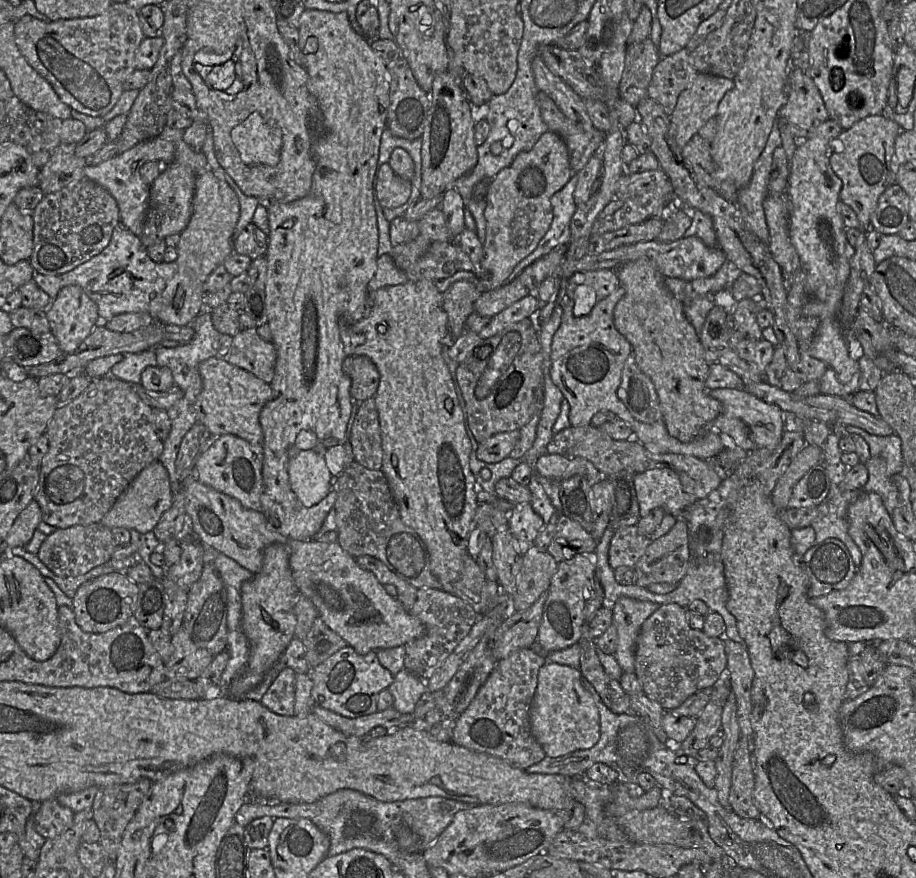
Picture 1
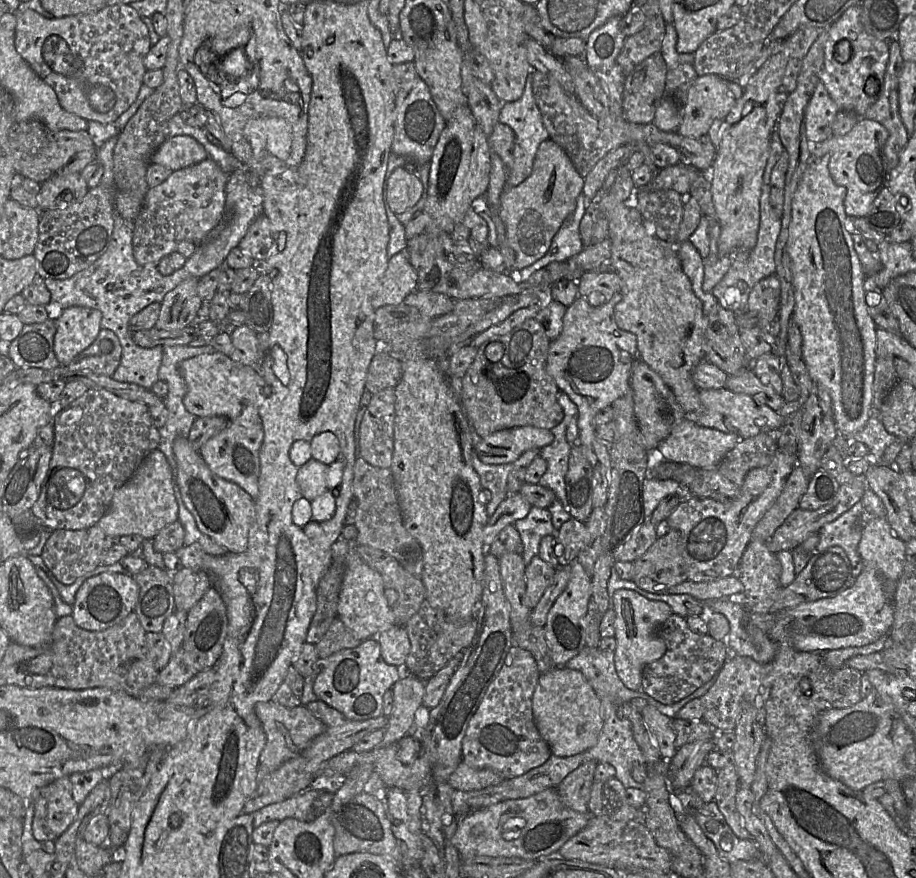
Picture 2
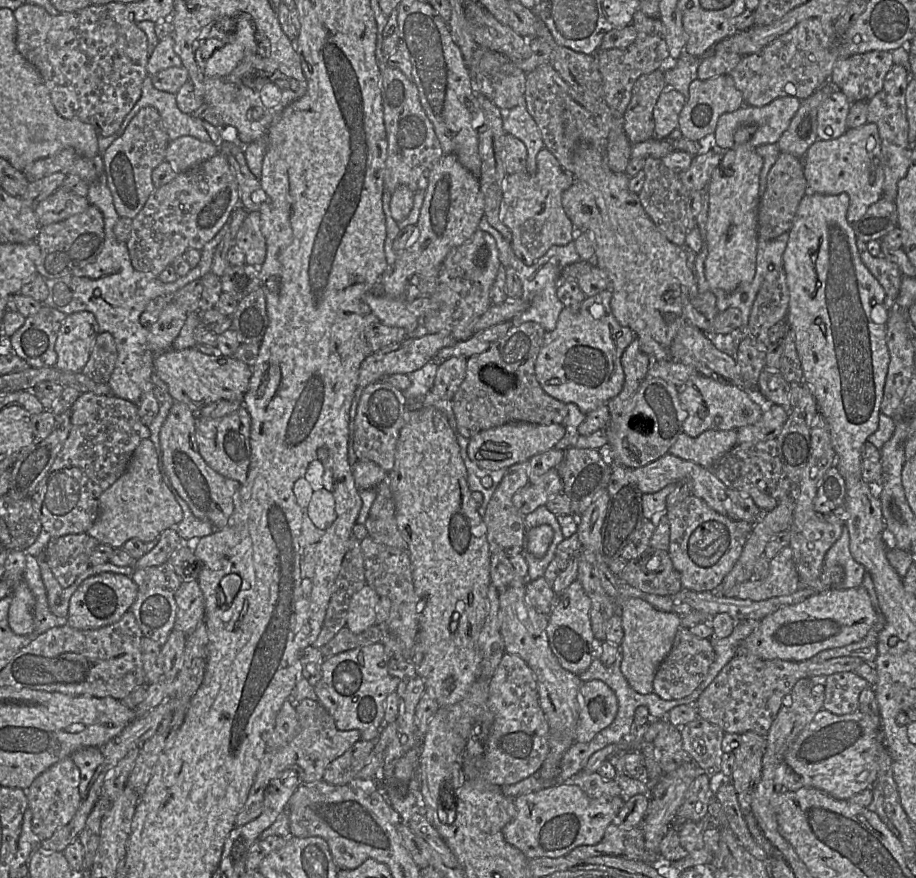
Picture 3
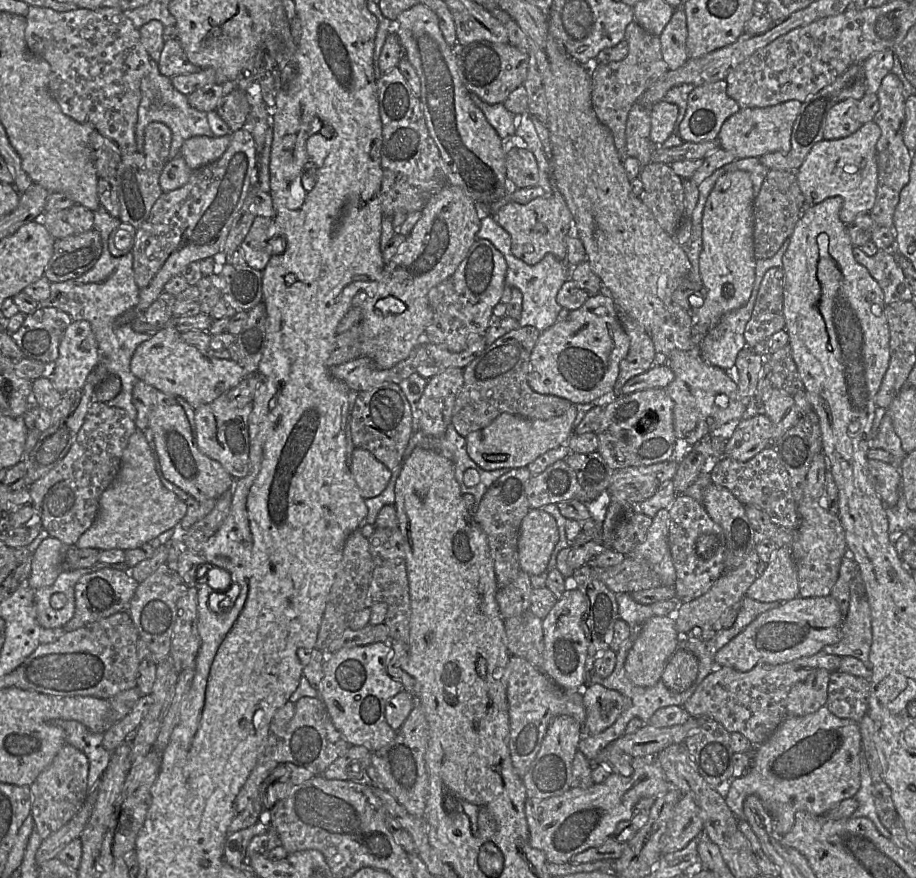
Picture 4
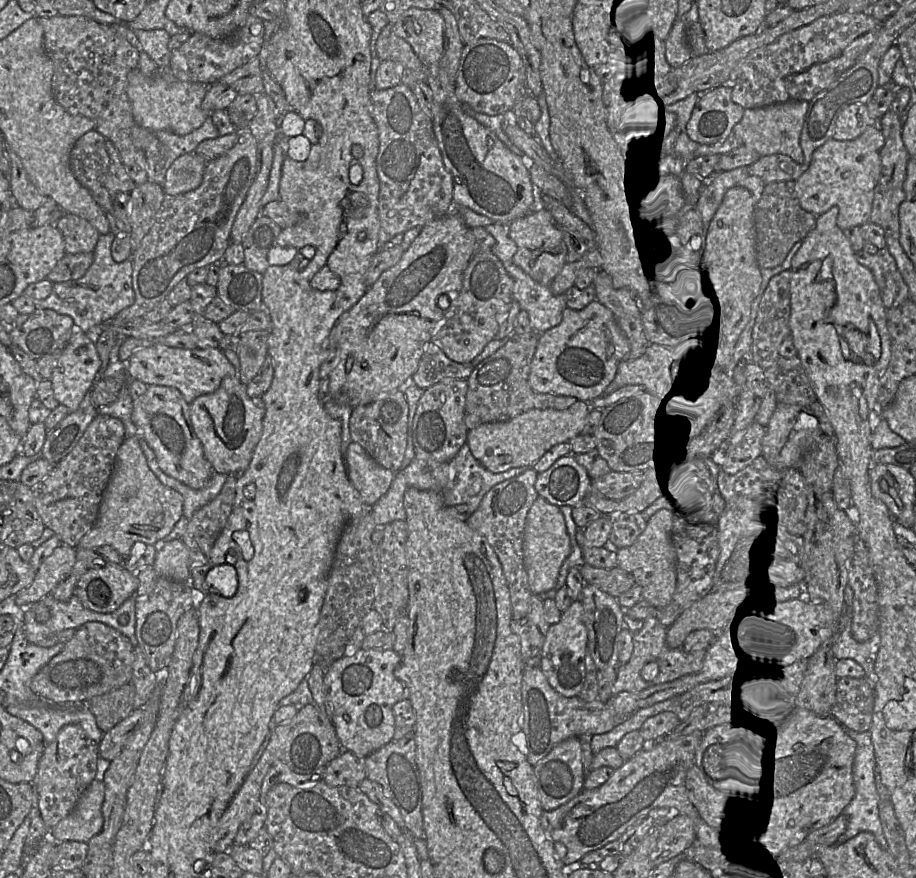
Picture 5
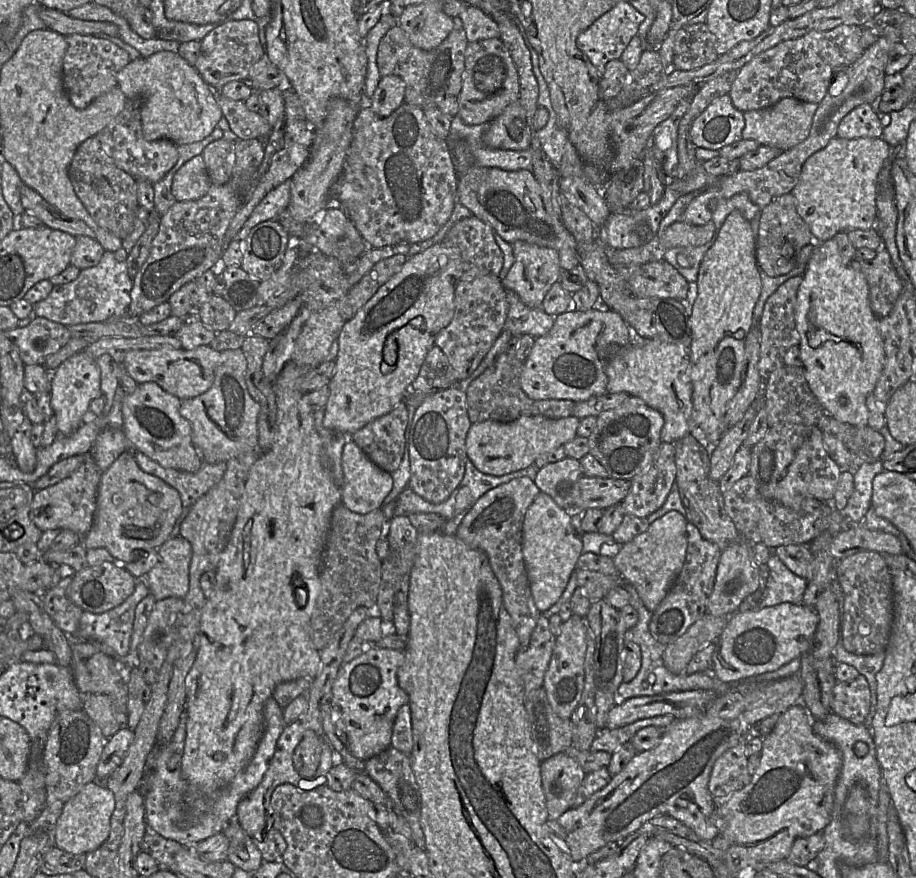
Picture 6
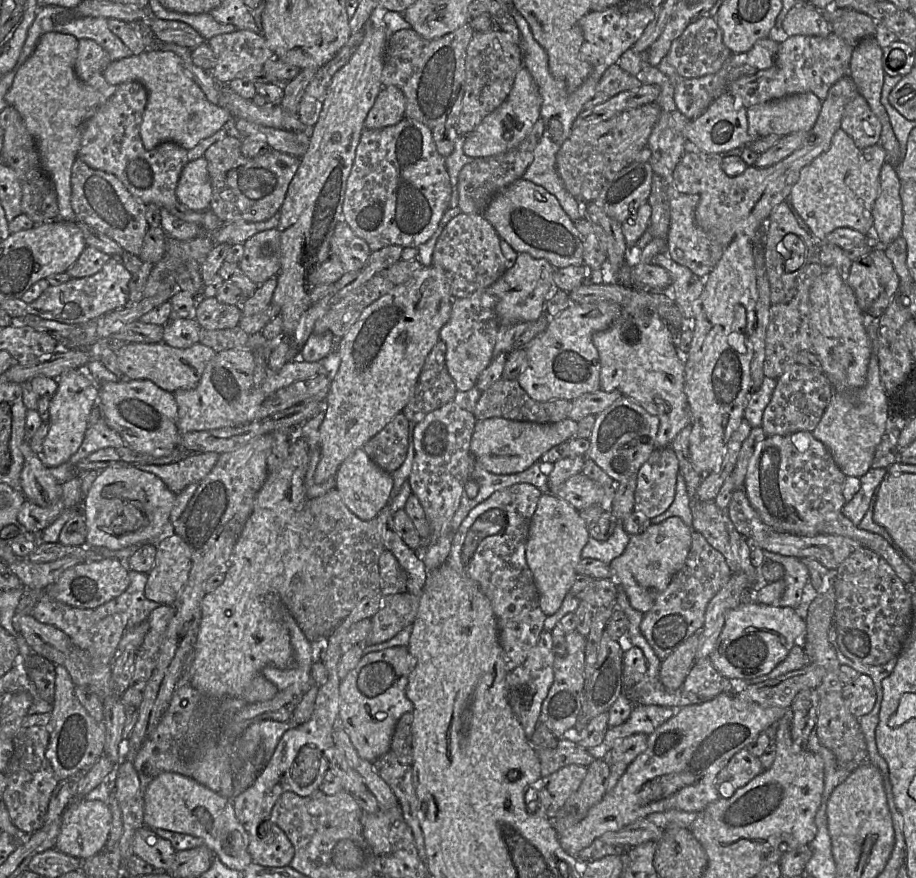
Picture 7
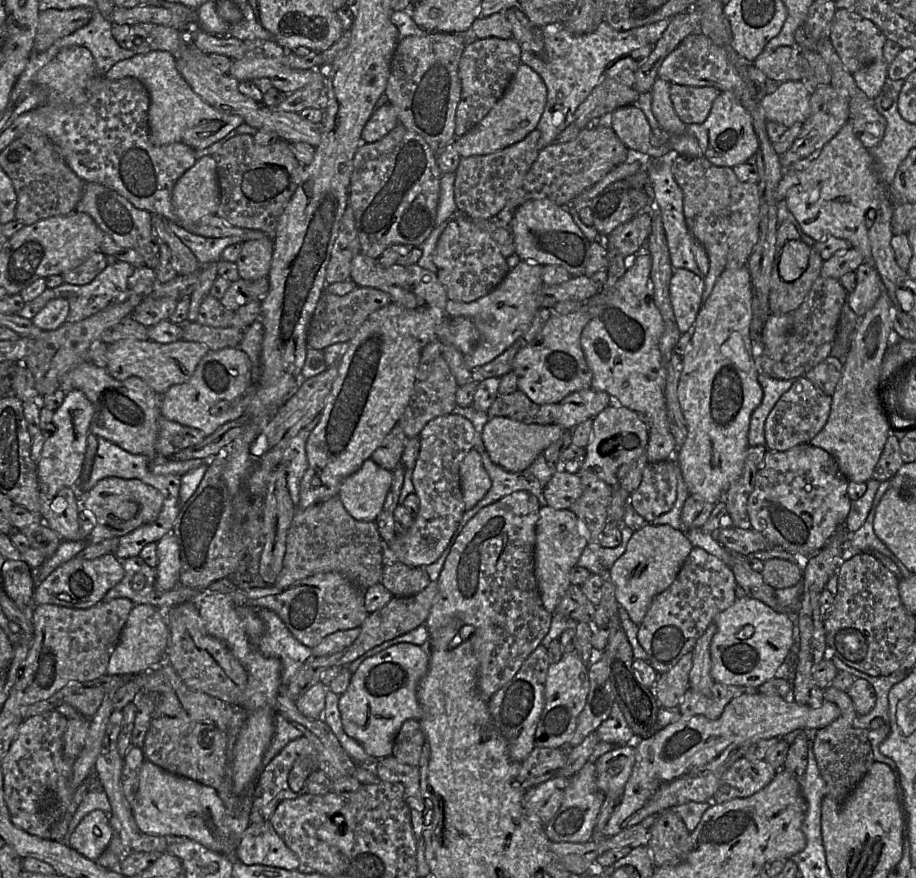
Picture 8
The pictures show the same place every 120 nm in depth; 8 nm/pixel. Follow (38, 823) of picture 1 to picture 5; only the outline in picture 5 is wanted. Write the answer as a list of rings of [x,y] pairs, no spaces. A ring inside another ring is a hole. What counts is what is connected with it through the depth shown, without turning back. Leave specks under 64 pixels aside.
[[[77,724],[64,726],[45,747],[32,785],[38,796],[41,818],[48,830],[53,829],[73,811],[79,798],[95,778],[99,756],[99,745]]]

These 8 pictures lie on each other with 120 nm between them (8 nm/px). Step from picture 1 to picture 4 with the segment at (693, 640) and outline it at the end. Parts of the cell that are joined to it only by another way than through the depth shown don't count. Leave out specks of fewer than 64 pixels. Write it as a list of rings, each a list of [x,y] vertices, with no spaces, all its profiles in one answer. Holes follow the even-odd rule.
[[[678,648],[667,662],[661,680],[673,691],[688,689],[698,675],[698,659],[691,652]]]

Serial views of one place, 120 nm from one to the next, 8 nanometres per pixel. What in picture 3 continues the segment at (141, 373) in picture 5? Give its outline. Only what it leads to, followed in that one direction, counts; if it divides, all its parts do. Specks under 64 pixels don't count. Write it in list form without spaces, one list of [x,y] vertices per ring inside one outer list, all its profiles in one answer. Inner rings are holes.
[[[171,301],[149,329],[148,350],[153,353],[154,371],[166,383],[170,396],[199,413],[220,400],[243,401],[248,390],[252,368],[246,363],[223,355],[207,355],[197,347],[175,350],[173,341],[179,335],[189,313]]]

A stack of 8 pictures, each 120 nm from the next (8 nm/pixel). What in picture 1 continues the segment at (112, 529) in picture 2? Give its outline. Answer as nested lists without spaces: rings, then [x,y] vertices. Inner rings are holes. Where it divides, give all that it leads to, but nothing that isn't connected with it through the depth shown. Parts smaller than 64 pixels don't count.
[[[157,460],[145,467],[133,479],[100,523],[110,530],[126,528],[145,534],[155,528],[162,514],[171,507],[171,504],[172,491],[168,472],[164,465]]]

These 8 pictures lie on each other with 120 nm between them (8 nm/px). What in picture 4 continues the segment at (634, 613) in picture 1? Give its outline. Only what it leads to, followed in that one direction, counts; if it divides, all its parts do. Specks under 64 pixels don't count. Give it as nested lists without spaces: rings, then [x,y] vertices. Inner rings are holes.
[[[652,616],[642,626],[625,660],[628,678],[637,686],[652,687],[661,680],[664,668],[679,648],[679,634],[674,616]]]

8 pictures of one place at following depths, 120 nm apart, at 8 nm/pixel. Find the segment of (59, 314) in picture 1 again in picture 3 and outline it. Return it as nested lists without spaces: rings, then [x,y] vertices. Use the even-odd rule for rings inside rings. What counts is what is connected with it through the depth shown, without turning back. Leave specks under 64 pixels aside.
[[[81,311],[67,315],[55,343],[55,366],[62,371],[81,372],[99,333],[99,324],[93,313]]]

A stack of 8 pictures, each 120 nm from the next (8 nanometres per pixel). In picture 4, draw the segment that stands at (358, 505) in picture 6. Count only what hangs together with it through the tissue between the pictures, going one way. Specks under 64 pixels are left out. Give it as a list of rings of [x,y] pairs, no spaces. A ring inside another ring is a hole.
[[[354,448],[350,472],[363,499],[378,496],[387,487],[392,472],[369,451]]]

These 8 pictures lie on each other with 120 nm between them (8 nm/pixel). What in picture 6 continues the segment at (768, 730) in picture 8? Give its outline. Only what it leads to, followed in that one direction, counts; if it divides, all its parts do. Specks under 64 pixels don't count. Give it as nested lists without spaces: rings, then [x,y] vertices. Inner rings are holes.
[[[704,711],[689,718],[676,719],[664,729],[655,747],[638,752],[604,788],[592,794],[582,805],[571,807],[557,819],[549,820],[548,828],[574,862],[579,862],[610,842],[620,843],[659,815],[670,815],[691,828],[701,839],[712,841],[719,832],[715,826],[717,802],[708,786],[713,765],[725,751],[736,746],[741,739],[746,739],[752,730],[747,723],[738,719],[712,717]]]

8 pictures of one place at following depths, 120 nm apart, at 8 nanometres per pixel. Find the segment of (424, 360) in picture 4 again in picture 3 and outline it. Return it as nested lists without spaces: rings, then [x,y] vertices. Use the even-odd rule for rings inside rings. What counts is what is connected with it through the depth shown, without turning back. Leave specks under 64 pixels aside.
[[[507,321],[474,333],[466,341],[457,342],[452,346],[440,349],[432,361],[440,364],[451,357],[465,357],[468,359],[471,356],[481,354],[503,337],[511,326],[512,323]]]

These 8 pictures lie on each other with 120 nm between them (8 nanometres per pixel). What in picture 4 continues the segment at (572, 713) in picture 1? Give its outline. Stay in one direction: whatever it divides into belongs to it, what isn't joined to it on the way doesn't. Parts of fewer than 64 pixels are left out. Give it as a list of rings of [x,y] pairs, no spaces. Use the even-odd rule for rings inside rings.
[[[600,682],[588,683],[582,692],[586,708],[583,736],[603,732],[631,705],[630,698]]]

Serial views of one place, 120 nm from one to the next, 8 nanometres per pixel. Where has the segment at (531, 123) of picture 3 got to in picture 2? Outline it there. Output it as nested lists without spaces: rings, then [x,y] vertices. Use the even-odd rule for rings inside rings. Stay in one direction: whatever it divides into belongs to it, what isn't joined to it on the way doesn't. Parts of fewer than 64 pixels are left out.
[[[532,71],[526,78],[521,97],[514,102],[502,103],[499,111],[498,123],[509,126],[515,135],[513,164],[511,167],[508,167],[506,171],[505,190],[520,184],[530,175],[539,144],[549,138],[548,132],[543,126],[541,114],[533,96]]]

